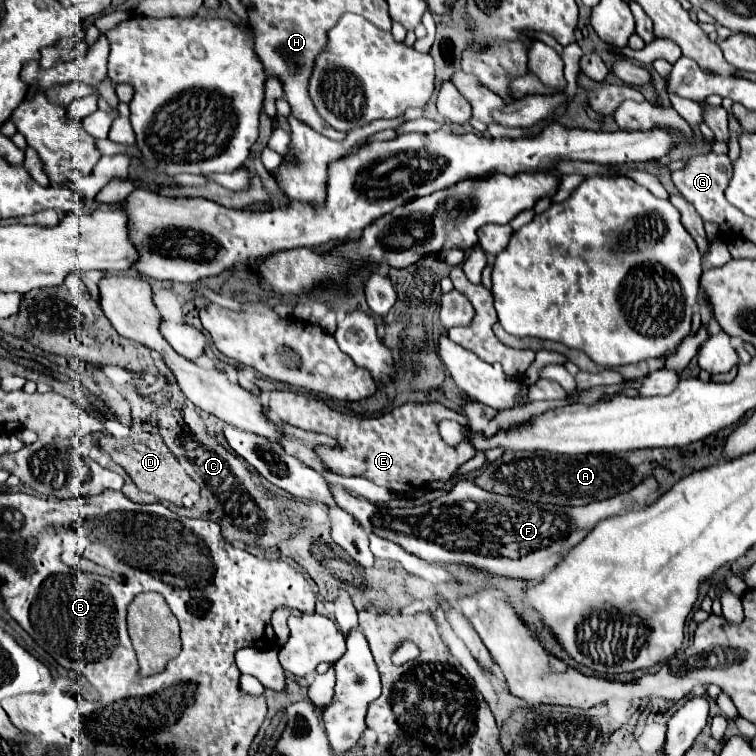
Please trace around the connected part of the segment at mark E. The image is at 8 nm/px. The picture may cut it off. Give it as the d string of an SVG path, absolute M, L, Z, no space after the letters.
M273 390L269 394L269 408L279 420L287 424L333 436L341 448L321 448L317 454L335 474L361 476L397 494L411 492L411 488L415 490L431 482L447 484L449 480L453 480L457 470L475 456L475 448L467 440L457 446L449 446L445 444L445 440L441 440L437 432L437 424L441 420L457 418L461 420L461 424L469 424L469 420L463 414L453 412L437 402L407 402L395 408L395 416L393 412L389 412L379 418L363 418L355 414L337 412L311 394Z

